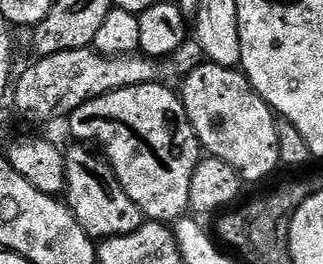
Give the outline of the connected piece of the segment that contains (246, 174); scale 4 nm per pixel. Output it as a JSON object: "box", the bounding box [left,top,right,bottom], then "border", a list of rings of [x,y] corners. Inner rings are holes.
{"box":[179,62,279,184],"border":[[[203,62],[180,80],[179,94],[189,124],[195,129],[206,156],[227,161],[246,184],[261,183],[268,175],[279,171],[278,116],[269,102],[253,88],[244,71]]]}

